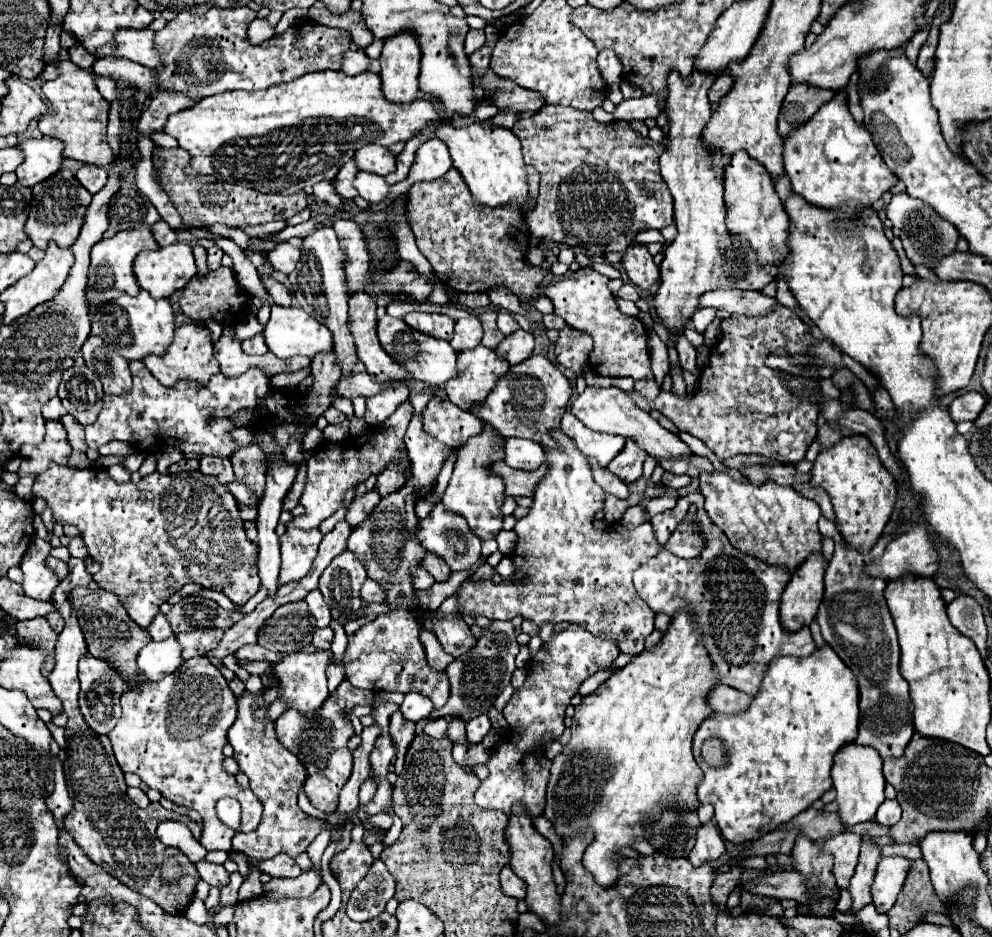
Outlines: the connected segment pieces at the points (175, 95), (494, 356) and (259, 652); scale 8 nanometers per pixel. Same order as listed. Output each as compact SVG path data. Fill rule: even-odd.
M160 90L152 100L148 110L142 114L140 122L138 122L138 130L148 136L152 130L162 130L168 116L176 114L184 108L192 108L196 104L196 98L184 94L184 92L176 92L176 90Z
M484 344L460 352L460 380L450 380L450 384L444 386L448 400L460 408L470 410L470 404L476 404L490 394L498 376L502 376L506 368L510 368L510 364L502 360L494 348L486 348Z
M248 644L248 646L242 646L240 650L236 650L234 654L238 660L268 660L272 664L276 664L278 660L282 660L282 654L276 654L276 652L270 652L266 648L262 648L260 644Z

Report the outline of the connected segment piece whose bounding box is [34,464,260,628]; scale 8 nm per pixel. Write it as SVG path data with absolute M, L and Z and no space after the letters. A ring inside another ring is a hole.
M50 464L50 468L36 476L34 496L48 502L54 512L54 520L60 524L74 524L88 548L88 554L102 564L94 580L100 588L116 594L128 616L140 626L148 628L154 616L160 612L160 604L168 600L182 584L196 582L204 588L224 592L234 604L244 606L260 588L258 580L258 548L244 534L244 522L240 518L234 496L208 474L200 470L160 474L156 480L140 480L138 484L118 484L108 476L106 468L70 468Z

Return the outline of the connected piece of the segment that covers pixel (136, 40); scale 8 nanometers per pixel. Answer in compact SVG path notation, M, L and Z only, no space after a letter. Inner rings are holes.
M144 28L144 30L118 30L114 34L116 38L116 54L120 58L138 62L148 68L160 68L162 66L162 56L156 50L154 42L154 30Z

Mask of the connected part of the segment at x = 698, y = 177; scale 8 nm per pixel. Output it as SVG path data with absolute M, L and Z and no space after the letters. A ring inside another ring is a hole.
M670 72L666 116L670 130L666 136L666 150L660 156L660 172L674 198L674 222L678 236L666 246L664 260L660 264L662 286L654 296L656 312L664 320L668 332L676 334L684 328L686 320L700 308L698 296L714 288L740 288L762 290L768 282L776 280L778 270L758 268L758 258L742 240L730 240L726 228L726 200L722 168L714 160L726 160L728 156L706 156L702 152L702 128L710 120L708 90L714 84L714 76L702 76L692 72L692 82L686 84L678 72Z

